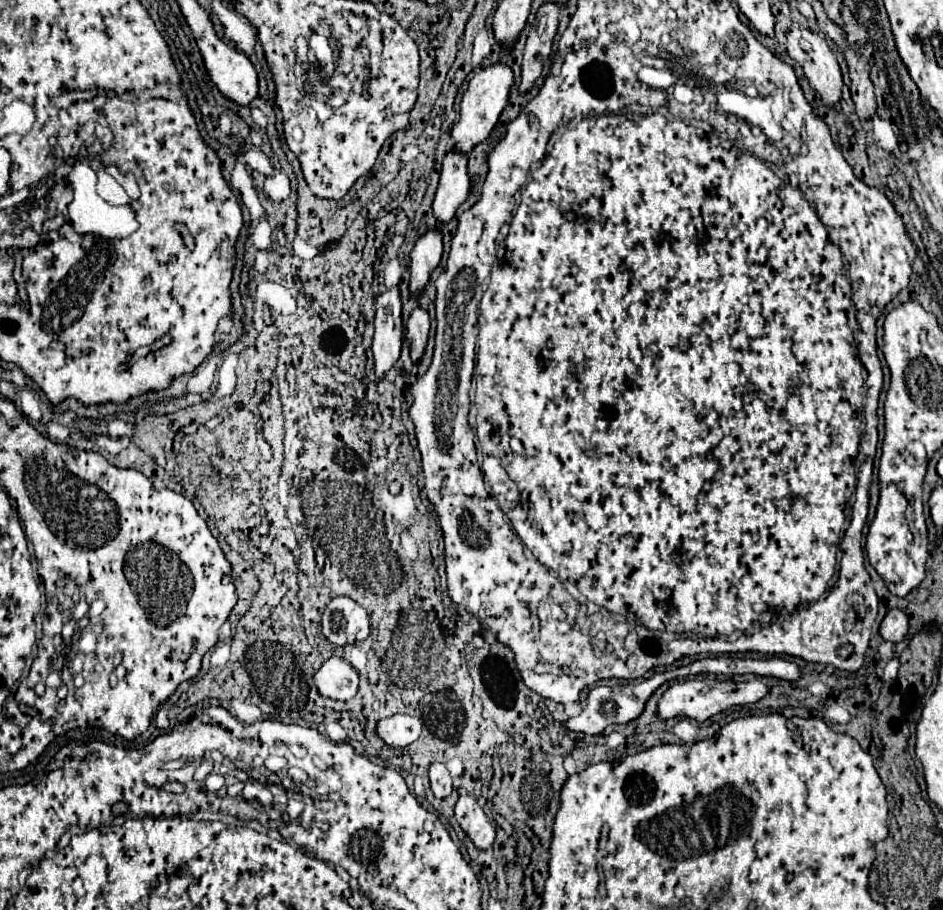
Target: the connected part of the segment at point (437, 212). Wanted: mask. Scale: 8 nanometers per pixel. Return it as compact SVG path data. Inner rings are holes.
M449 151L441 163L441 179L433 199L433 215L441 225L447 225L457 207L467 199L471 191L471 181L467 175L467 155L457 155Z

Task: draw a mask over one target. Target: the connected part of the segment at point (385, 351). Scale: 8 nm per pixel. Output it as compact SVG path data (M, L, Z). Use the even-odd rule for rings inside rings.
M389 289L377 297L375 313L375 335L373 335L373 357L375 375L383 379L395 365L401 353L403 323L401 323L401 297L399 289Z

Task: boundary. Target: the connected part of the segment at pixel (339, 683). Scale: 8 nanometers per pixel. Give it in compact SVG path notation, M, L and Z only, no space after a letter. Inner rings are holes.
M331 657L315 673L315 685L323 697L349 701L357 693L359 675L345 659Z

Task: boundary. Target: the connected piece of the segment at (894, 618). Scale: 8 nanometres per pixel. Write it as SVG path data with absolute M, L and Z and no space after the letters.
M891 609L879 629L881 637L889 643L899 643L907 635L907 615L901 609Z

